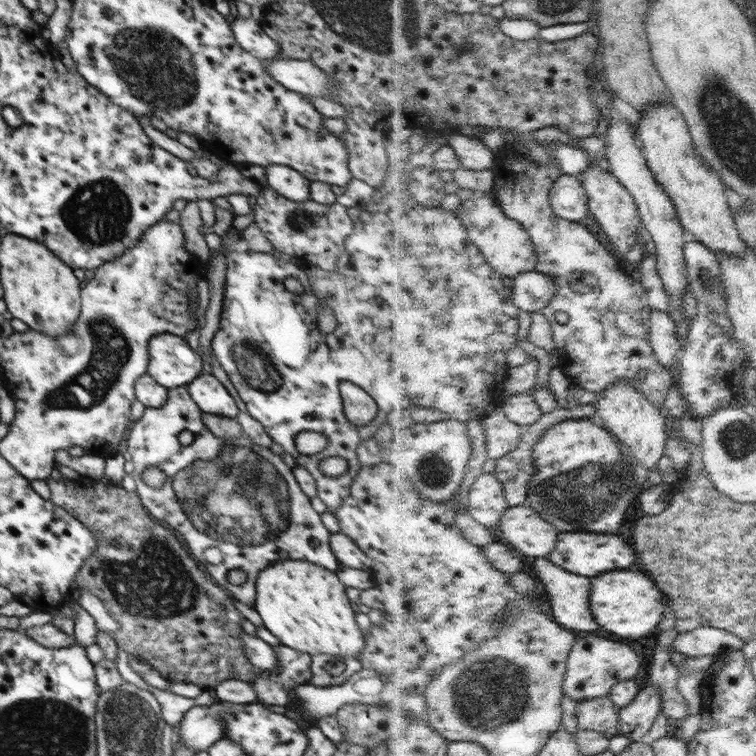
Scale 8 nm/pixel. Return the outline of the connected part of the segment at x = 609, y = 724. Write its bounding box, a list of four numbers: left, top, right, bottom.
[578,695,623,739]

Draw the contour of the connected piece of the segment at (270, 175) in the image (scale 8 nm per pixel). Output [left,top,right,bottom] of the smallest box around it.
[265,164,310,202]

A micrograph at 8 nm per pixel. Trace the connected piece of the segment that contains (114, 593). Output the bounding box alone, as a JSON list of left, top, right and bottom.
[45,477,262,689]

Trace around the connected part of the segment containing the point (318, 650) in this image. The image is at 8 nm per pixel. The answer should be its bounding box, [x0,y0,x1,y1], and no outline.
[253,560,366,660]

